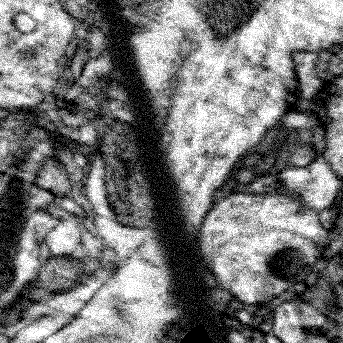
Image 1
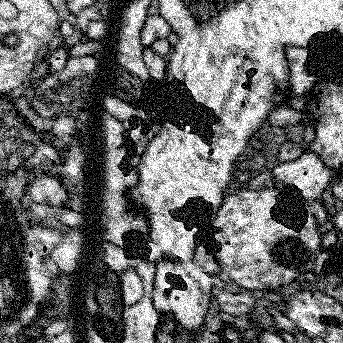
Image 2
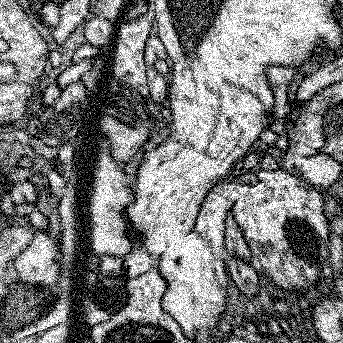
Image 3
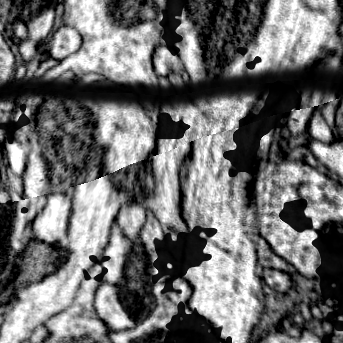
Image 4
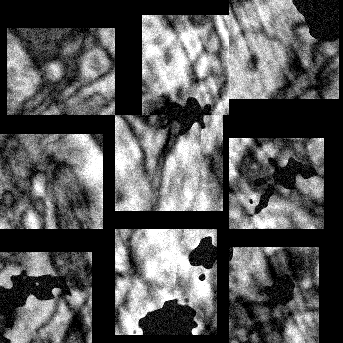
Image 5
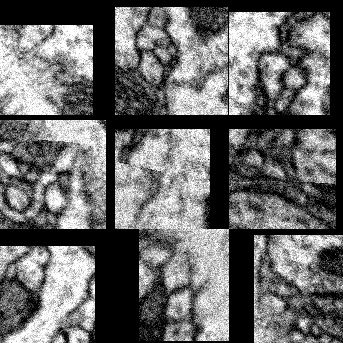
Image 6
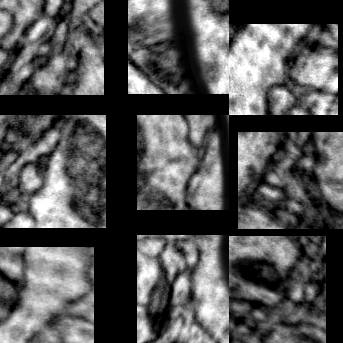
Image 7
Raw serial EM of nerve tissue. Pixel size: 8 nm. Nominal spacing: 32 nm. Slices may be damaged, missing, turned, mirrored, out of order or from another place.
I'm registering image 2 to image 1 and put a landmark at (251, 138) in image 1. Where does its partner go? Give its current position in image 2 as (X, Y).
(237, 144)

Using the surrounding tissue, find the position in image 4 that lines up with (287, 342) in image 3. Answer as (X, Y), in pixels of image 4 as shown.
(321, 328)

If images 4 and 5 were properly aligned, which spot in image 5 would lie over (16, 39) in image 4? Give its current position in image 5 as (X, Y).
(46, 56)

